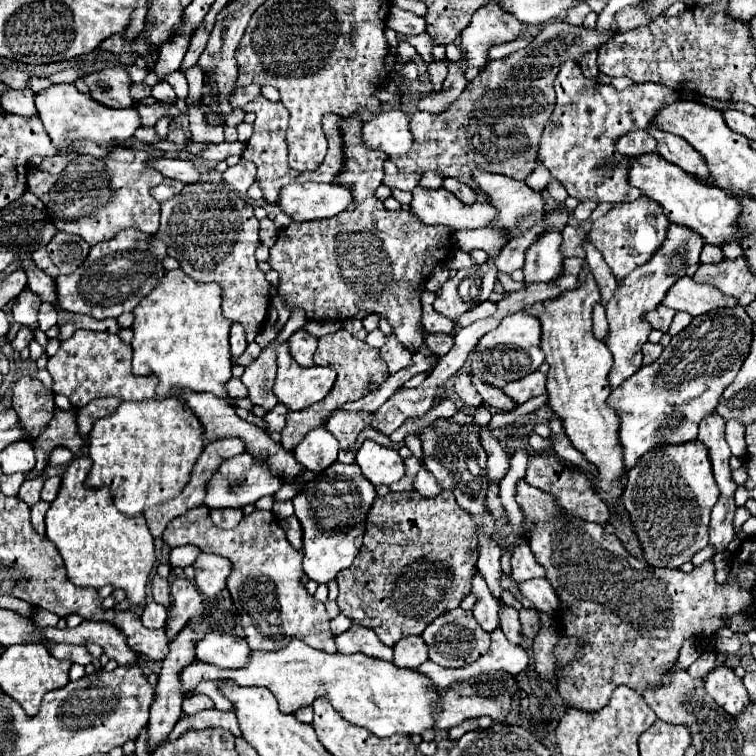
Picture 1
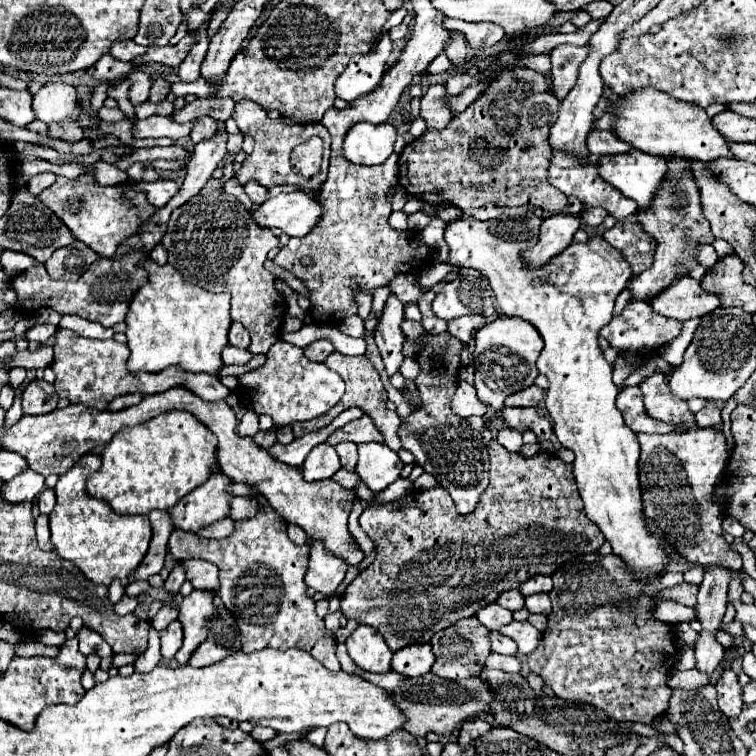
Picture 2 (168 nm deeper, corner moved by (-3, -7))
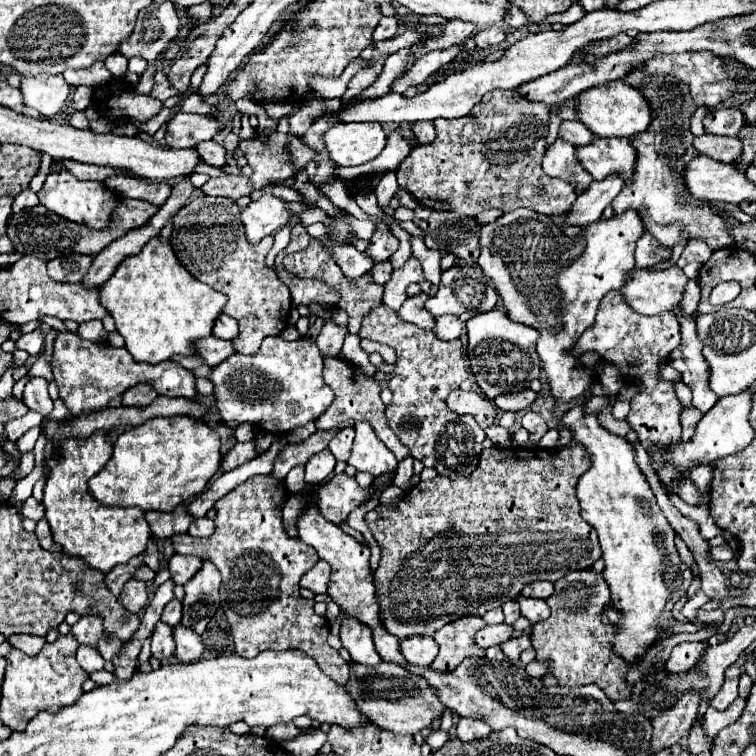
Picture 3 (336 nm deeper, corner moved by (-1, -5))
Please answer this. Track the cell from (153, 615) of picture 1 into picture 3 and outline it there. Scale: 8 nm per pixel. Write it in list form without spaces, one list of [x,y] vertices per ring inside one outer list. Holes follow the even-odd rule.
[[[172,600],[166,604],[164,612],[162,612],[162,622],[170,624],[170,626],[176,626],[182,618],[182,602],[180,600]]]

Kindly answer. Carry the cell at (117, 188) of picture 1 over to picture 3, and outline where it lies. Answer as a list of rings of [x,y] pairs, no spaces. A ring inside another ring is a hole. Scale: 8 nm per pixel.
[[[70,172],[48,174],[42,190],[38,192],[38,198],[40,198],[40,204],[52,210],[54,214],[78,224],[86,224],[90,228],[104,228],[110,222],[110,214],[118,204],[116,194],[108,190],[102,182],[82,182],[82,180],[76,180]]]

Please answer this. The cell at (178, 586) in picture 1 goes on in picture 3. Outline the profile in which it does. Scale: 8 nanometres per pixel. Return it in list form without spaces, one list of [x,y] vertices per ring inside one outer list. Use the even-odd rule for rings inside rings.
[[[158,622],[152,632],[152,658],[166,660],[174,654],[174,640],[172,640],[172,626]]]

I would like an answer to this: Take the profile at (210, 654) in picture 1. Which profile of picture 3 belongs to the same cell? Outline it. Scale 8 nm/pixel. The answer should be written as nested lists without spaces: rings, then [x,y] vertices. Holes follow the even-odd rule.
[[[180,624],[180,626],[172,628],[172,636],[174,636],[174,642],[176,642],[174,656],[176,656],[178,662],[196,662],[196,660],[200,660],[204,644],[202,644],[202,638],[194,630],[188,630],[186,626]]]

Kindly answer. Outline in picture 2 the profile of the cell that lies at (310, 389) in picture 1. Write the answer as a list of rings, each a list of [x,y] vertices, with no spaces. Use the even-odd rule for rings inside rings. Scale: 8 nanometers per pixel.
[[[278,340],[266,354],[266,364],[254,372],[242,374],[240,384],[244,388],[254,388],[254,412],[256,414],[268,414],[274,424],[288,426],[292,422],[312,420],[320,414],[326,414],[344,394],[344,380],[324,364],[316,364],[306,360],[302,348]]]

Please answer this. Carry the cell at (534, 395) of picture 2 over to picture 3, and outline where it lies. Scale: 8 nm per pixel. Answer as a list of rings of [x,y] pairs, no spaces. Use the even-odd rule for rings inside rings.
[[[526,388],[526,390],[514,392],[514,394],[502,394],[502,396],[494,398],[494,404],[502,412],[520,412],[520,410],[526,410],[534,402],[534,398],[536,398],[536,394],[530,388]]]

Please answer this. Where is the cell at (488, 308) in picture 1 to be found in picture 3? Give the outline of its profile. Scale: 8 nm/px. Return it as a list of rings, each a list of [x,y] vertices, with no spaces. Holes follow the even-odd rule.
[[[438,316],[436,318],[436,326],[434,326],[436,338],[454,340],[460,336],[460,332],[462,332],[462,322],[458,316]]]

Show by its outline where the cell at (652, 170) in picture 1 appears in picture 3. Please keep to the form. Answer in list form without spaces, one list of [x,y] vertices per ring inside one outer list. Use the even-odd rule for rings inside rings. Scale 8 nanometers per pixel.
[[[594,136],[594,142],[576,148],[576,158],[594,180],[602,180],[608,174],[622,174],[628,182],[636,164],[636,150],[628,138]]]

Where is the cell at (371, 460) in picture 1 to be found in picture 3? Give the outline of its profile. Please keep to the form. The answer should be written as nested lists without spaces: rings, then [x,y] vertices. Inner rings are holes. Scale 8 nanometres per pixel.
[[[358,422],[354,430],[356,430],[356,438],[348,464],[352,464],[356,470],[372,474],[374,478],[384,472],[394,472],[398,460],[386,448],[386,444],[374,434],[374,428],[368,422]]]

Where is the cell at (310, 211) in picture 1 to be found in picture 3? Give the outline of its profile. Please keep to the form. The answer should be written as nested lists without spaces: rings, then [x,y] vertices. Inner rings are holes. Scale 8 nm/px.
[[[266,194],[260,200],[250,202],[240,212],[240,218],[244,222],[248,242],[258,244],[264,236],[276,234],[278,228],[286,226],[290,222],[292,214],[284,210],[284,200]]]

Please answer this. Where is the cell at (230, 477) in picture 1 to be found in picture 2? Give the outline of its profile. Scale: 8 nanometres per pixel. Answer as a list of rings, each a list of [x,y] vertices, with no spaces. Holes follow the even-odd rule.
[[[216,472],[212,474],[202,486],[198,486],[194,492],[190,492],[188,496],[184,496],[180,500],[180,504],[176,504],[174,508],[170,508],[170,516],[174,520],[174,526],[176,528],[182,528],[182,530],[192,530],[192,532],[198,532],[200,528],[216,522],[216,520],[222,520],[230,514],[230,492],[228,492],[228,486],[232,484],[232,480],[228,476],[224,476],[222,472]]]

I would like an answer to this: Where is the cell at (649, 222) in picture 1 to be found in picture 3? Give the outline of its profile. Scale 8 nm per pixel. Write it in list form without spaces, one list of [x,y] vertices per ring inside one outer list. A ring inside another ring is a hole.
[[[648,232],[636,244],[636,266],[652,268],[660,262],[668,262],[670,258],[672,258],[672,252],[666,254],[666,250],[662,250],[662,246],[658,246],[658,240]]]

